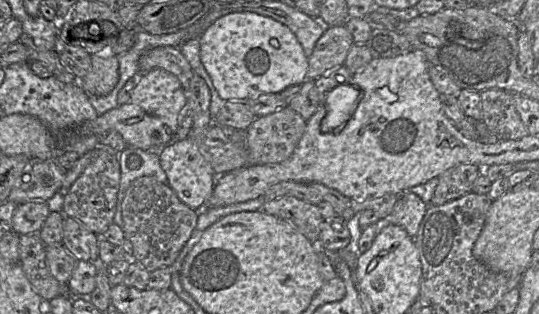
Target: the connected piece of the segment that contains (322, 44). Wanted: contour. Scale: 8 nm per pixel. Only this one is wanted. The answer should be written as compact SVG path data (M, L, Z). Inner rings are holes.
M344 24L329 27L317 40L309 56L307 79L316 80L333 68L343 65L353 44L352 34Z

